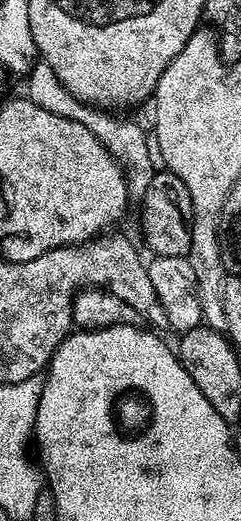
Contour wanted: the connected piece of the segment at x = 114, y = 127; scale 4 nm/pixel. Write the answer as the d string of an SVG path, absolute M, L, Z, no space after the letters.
M38 62L32 67L27 80L28 90L26 96L34 104L39 104L40 108L45 108L50 112L55 112L58 116L64 116L66 119L75 120L78 124L84 124L88 132L94 136L106 148L123 169L127 177L127 187L131 193L140 196L151 183L152 176L156 173L156 162L152 151L149 137L144 134L143 128L132 120L124 120L122 116L116 115L101 107L89 106L72 96L62 84L60 84L55 73L52 72L50 65Z

